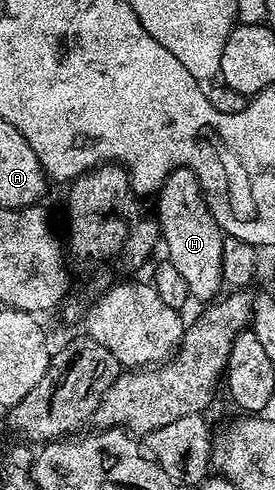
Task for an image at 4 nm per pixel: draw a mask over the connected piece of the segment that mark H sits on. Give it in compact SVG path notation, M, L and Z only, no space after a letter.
M182 167L173 170L163 180L157 200L161 241L165 249L167 245L166 260L171 261L173 267L181 273L188 284L190 296L195 301L197 299L203 301L202 303L214 302L220 296L219 289L224 288L221 253L225 234L209 211L195 172Z

